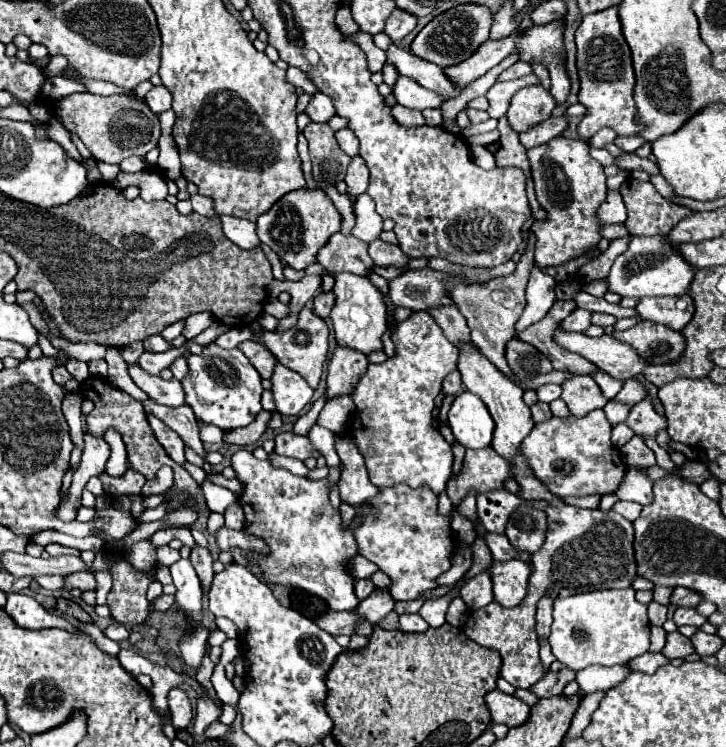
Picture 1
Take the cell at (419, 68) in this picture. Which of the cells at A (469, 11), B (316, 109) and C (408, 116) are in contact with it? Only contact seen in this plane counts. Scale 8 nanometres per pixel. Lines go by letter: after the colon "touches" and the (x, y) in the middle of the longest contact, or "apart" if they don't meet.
A: touches (425, 60)
B: apart
C: apart

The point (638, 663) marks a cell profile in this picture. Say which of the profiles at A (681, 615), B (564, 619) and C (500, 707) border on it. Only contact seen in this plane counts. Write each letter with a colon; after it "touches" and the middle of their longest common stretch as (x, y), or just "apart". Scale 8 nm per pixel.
A: apart
B: touches (636, 656)
C: apart

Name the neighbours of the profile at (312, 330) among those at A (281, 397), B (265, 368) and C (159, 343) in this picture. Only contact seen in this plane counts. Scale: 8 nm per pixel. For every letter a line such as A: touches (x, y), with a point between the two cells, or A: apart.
A: touches (298, 373)
B: touches (270, 350)
C: apart

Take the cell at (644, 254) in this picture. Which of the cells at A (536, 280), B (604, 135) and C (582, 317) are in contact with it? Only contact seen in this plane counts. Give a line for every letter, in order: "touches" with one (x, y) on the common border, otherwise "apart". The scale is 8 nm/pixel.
A: apart
B: apart
C: apart

